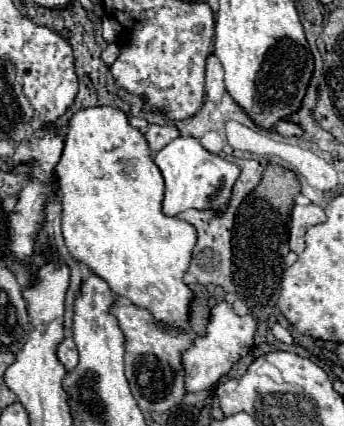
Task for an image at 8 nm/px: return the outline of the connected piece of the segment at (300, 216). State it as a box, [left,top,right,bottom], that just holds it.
[288,196,326,254]

